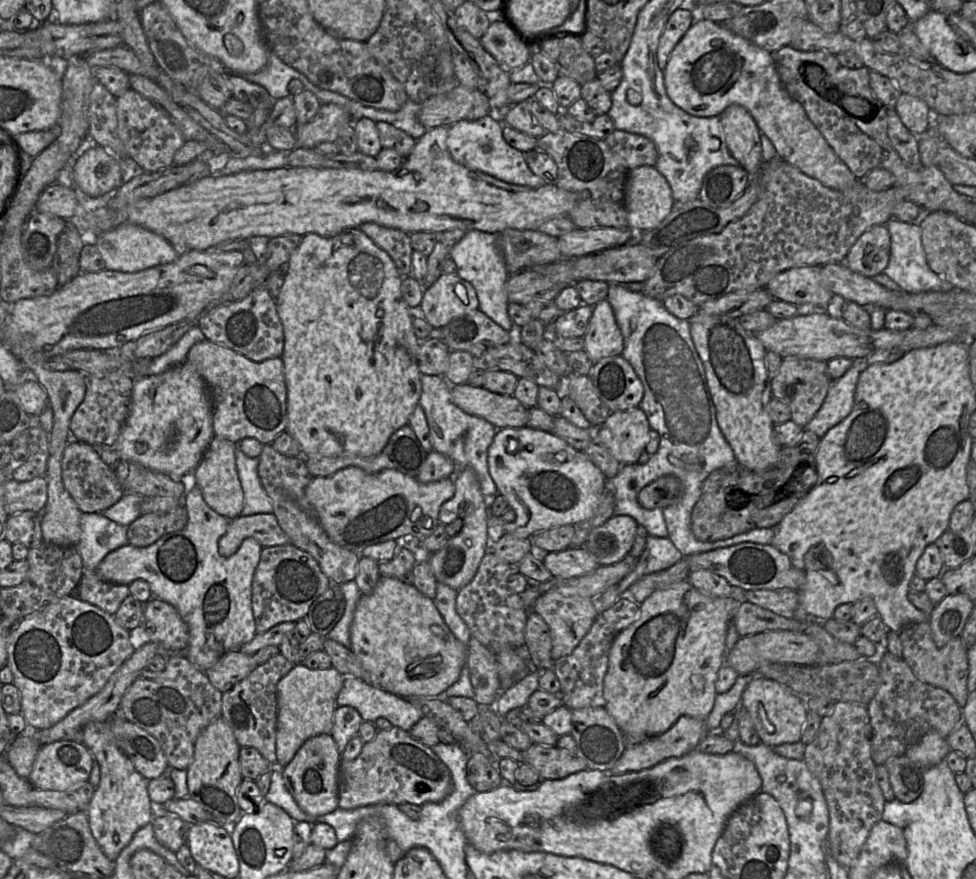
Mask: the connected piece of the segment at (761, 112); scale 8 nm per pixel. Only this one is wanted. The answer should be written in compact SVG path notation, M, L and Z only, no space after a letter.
M696 18L691 27L687 30L682 39L676 44L676 46L672 50L666 68L663 71L663 74L664 74L665 89L668 97L676 106L678 106L685 112L697 117L713 117L719 116L728 106L732 104L740 105L749 111L749 113L755 120L759 130L768 137L768 139L771 141L774 148L776 149L779 158L785 161L786 163L794 166L805 175L818 180L825 187L833 190L838 191L846 190L852 187L858 181L855 175L849 170L849 168L841 161L841 159L837 156L834 150L829 146L829 144L822 136L822 134L819 132L819 130L809 120L803 106L799 102L795 101L789 95L789 93L787 92L783 83L780 80L772 53L756 46L749 40L731 32L723 24L715 23L713 21L702 18Z

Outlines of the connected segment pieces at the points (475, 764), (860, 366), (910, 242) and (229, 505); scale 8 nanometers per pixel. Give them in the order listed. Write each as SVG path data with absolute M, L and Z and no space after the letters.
M481 753L469 756L467 762L467 780L477 792L488 792L503 782L496 762Z
M853 359L852 366L845 374L832 381L822 406L803 430L821 438L851 413L858 378L864 368L865 359Z
M891 218L885 226L890 233L891 245L889 262L883 273L898 284L903 291L920 293L927 291L949 291L954 288L950 282L936 274L929 267L921 241L921 228L918 224L906 223L896 218Z
M214 436L194 470L195 484L207 505L229 520L240 516L244 506L244 493L236 467L235 451L237 447L238 444L235 442Z

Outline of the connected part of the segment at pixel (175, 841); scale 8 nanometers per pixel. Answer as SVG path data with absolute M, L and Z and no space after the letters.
M154 810L154 818L151 821L156 840L172 852L187 843L191 824L185 822L176 815L157 813Z

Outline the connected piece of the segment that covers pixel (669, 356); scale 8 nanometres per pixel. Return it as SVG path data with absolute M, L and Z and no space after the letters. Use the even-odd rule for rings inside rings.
M619 283L608 284L606 299L613 309L624 340L621 355L630 363L644 386L644 397L639 407L646 414L650 428L660 435L658 449L646 463L622 465L613 478L607 479L606 491L612 491L615 496L614 515L629 515L644 526L649 535L668 537L684 557L743 542L771 544L774 527L752 529L713 542L702 542L694 536L691 515L705 479L716 469L735 469L739 464L718 426L716 408L703 362L692 341L689 320L679 319L669 313L660 300L627 290ZM665 475L680 479L681 495L663 509L642 507L638 502L641 489Z

